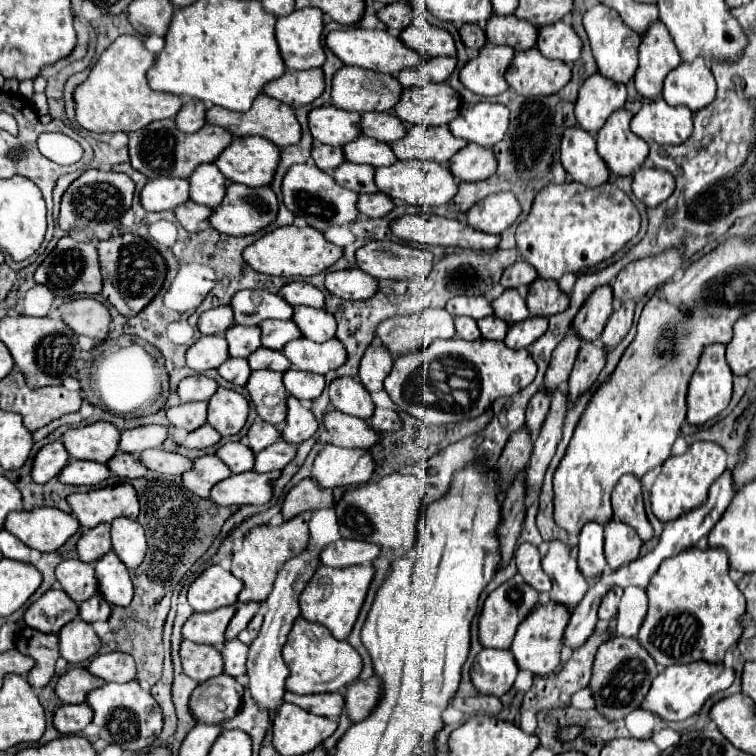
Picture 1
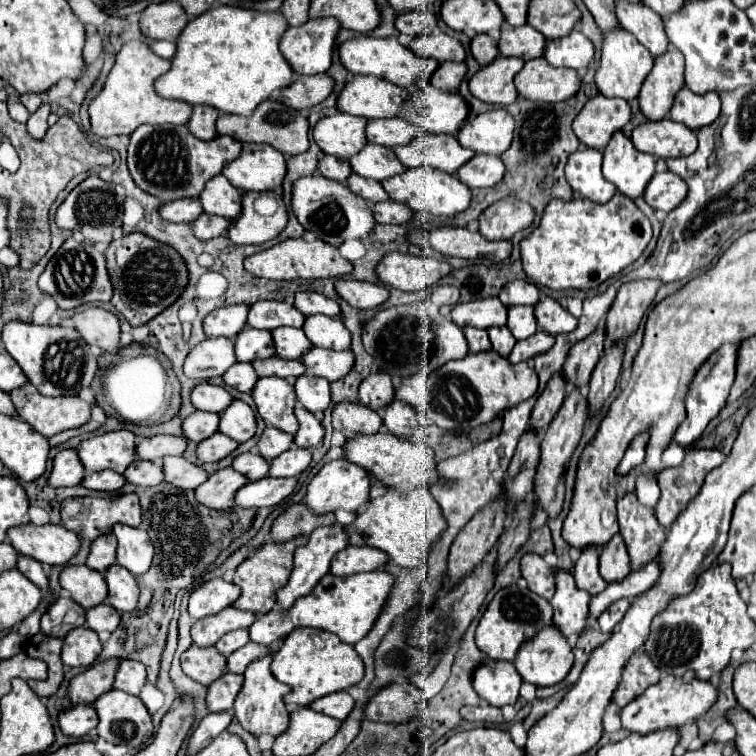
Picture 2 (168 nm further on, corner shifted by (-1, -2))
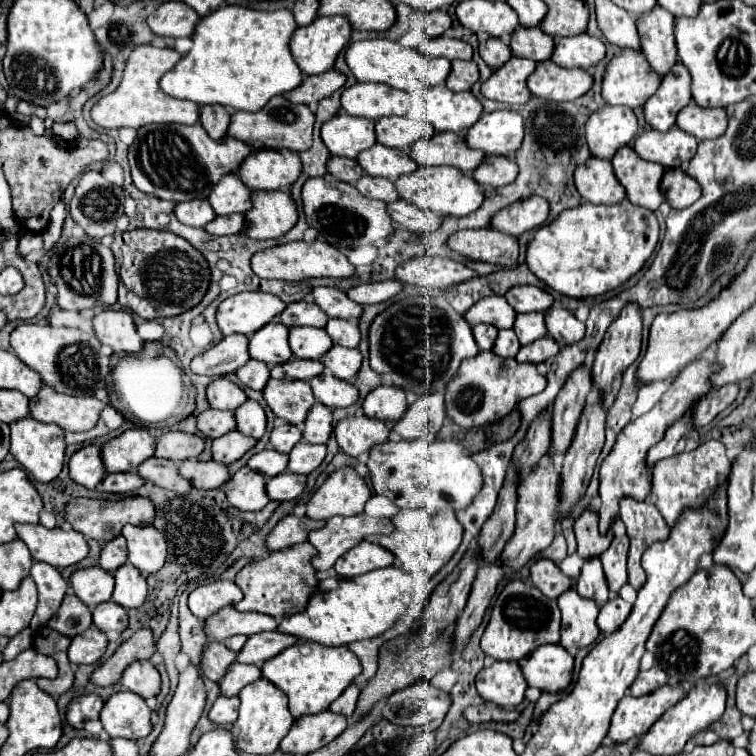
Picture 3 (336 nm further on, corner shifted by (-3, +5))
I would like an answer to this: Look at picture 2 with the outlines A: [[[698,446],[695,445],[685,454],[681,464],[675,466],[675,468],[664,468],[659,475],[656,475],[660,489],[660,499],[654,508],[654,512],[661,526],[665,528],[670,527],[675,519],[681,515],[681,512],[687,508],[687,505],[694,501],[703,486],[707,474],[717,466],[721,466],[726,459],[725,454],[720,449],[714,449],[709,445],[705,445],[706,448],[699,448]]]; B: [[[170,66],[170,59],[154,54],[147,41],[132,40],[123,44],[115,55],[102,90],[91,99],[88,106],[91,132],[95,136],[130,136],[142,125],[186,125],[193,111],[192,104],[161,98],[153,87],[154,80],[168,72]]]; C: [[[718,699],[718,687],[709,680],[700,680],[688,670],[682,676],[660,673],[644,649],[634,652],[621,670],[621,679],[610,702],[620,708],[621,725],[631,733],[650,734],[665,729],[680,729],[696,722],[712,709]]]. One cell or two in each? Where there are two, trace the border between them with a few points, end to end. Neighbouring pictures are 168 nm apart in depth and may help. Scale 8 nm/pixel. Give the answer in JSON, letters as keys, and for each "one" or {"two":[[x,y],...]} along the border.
{"A":"one","B":"one","C":{"two":[[661,674],[655,683],[649,685],[637,697],[620,709]]}}

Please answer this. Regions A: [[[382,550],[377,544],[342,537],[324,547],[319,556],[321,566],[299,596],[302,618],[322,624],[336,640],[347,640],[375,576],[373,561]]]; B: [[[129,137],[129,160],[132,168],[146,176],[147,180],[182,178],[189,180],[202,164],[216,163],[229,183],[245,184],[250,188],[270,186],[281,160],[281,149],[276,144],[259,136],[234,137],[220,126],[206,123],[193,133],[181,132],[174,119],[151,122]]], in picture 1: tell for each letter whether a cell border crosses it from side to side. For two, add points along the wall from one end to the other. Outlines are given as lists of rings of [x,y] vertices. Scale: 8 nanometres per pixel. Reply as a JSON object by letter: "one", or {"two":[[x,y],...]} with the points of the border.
{"A":{"two":[[372,563],[339,568],[330,567],[325,564],[321,565]]},"B":{"two":[[234,137],[219,154],[215,160],[216,162]]}}

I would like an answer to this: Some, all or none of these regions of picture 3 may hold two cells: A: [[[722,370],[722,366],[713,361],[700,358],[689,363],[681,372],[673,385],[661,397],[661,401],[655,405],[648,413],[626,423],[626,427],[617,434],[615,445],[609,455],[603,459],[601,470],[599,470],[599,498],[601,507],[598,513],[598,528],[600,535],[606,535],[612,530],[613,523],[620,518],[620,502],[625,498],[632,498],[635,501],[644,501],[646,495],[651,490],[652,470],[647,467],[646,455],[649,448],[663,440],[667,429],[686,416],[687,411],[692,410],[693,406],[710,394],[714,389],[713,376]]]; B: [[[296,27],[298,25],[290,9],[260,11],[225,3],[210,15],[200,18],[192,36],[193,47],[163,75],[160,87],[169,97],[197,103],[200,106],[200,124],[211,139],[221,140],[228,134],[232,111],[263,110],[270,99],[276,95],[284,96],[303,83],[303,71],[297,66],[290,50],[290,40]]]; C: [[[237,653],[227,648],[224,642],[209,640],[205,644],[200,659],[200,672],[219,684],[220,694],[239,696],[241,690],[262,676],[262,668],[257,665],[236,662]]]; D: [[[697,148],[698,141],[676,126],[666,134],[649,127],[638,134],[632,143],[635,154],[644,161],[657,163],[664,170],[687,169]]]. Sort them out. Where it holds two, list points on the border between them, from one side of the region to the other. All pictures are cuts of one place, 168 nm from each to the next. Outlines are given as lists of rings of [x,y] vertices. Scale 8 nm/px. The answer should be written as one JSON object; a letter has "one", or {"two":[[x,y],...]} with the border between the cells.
{"A":"one","B":{"two":[[200,108],[207,104],[221,104],[231,111]]},"C":{"two":[[235,662],[228,667],[218,683]]},"D":"one"}

